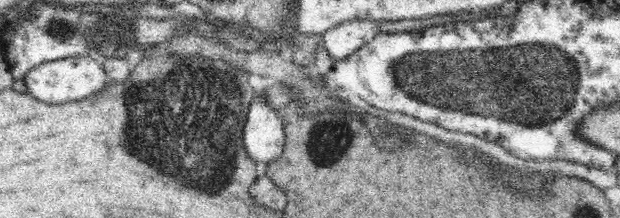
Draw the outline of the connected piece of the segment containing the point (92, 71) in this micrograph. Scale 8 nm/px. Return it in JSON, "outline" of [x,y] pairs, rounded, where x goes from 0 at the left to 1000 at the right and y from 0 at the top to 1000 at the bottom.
{"outline":[[[116,257],[87,280],[74,280],[58,298],[45,344],[42,344],[44,427],[81,477],[102,477],[113,463],[132,463],[139,445],[158,440],[171,408],[177,372],[168,326],[165,284],[156,261]]]}

